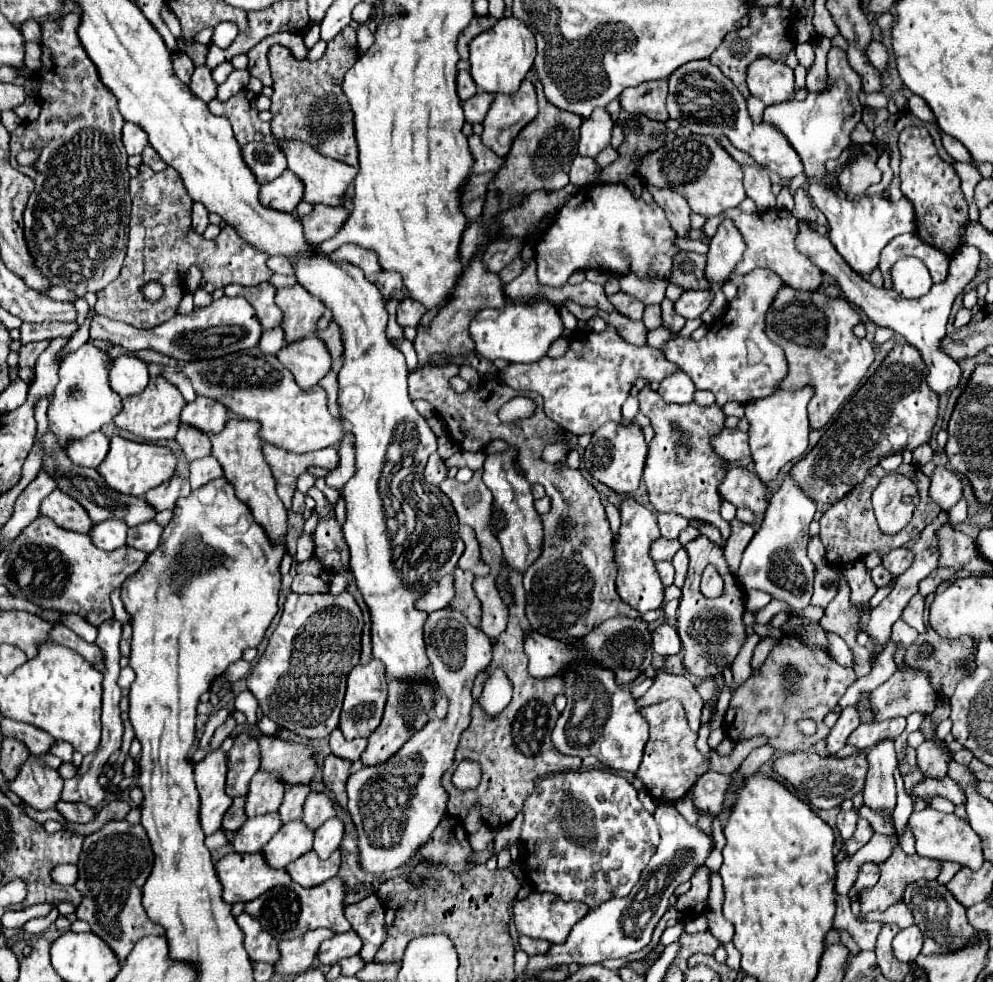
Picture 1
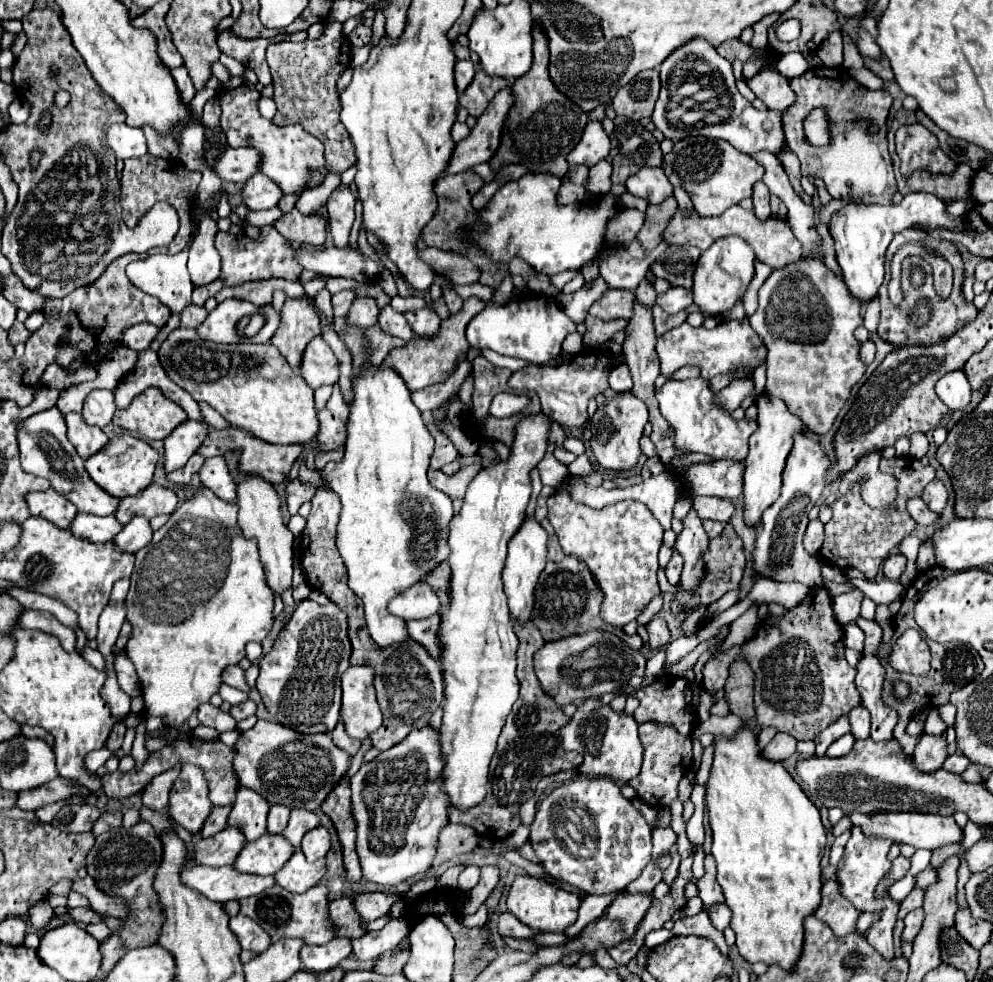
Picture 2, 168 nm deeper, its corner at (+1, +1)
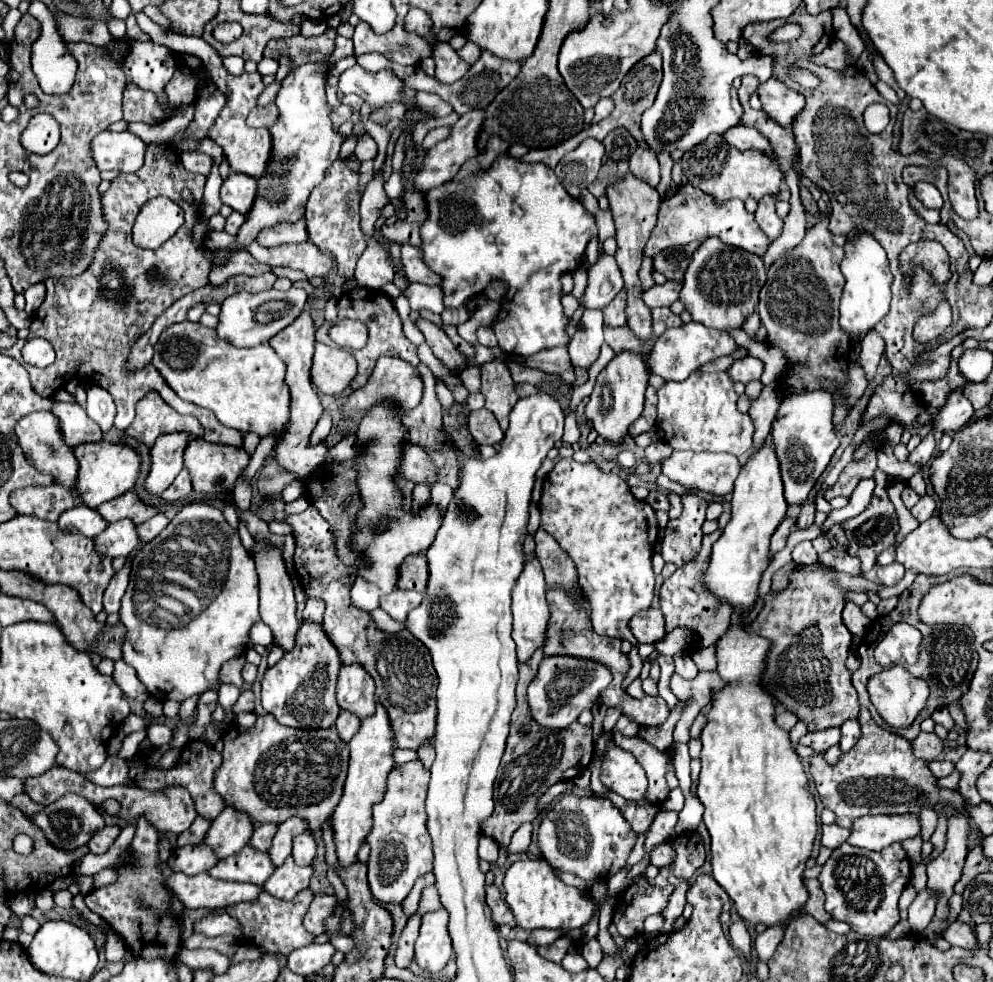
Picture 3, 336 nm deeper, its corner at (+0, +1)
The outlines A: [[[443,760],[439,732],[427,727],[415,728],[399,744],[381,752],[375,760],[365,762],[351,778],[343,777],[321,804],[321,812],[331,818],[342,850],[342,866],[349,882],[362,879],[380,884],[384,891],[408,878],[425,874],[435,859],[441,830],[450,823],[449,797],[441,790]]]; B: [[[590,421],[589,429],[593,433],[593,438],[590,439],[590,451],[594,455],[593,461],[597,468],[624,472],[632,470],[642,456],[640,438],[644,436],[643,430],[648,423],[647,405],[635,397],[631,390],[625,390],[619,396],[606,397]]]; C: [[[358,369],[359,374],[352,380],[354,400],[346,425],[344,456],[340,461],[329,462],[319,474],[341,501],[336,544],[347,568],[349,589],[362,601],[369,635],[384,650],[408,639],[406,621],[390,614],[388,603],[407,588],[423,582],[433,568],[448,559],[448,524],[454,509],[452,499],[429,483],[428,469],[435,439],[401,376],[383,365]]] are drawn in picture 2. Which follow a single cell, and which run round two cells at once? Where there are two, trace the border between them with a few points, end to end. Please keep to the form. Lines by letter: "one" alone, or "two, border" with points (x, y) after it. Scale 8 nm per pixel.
A: two, border (350, 780), (351, 814), (355, 821), (355, 850), (362, 877)
B: one
C: one

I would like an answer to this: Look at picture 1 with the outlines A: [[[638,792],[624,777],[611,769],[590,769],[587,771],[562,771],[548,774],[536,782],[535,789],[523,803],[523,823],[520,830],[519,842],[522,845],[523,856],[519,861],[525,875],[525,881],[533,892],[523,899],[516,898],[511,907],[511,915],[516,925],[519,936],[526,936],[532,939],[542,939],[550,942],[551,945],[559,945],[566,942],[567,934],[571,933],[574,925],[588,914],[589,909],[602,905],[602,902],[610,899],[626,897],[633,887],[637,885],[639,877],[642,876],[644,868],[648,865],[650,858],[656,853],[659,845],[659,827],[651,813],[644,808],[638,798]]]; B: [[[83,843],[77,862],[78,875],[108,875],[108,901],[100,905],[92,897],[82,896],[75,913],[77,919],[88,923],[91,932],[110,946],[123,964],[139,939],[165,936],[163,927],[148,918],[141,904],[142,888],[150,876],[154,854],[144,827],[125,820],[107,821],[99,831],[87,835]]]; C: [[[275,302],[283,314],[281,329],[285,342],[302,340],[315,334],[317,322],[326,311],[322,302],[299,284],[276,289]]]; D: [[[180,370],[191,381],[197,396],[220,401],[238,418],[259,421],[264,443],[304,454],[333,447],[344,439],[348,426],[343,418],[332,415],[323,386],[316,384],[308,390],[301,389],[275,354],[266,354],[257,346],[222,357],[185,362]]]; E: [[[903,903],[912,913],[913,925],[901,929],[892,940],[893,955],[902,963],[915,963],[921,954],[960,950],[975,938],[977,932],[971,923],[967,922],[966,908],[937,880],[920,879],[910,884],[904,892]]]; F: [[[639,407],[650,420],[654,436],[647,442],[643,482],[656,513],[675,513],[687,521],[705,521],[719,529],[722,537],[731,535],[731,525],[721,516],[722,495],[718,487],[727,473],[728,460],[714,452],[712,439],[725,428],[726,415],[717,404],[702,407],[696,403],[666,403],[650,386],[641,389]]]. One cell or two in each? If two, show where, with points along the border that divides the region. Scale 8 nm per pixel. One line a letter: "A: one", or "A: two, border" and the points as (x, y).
A: two, border (533, 890), (552, 892), (563, 900), (579, 900), (589, 908)
B: one
C: one
D: one
E: two, border (913, 924), (917, 927), (922, 937), (921, 953)
F: one

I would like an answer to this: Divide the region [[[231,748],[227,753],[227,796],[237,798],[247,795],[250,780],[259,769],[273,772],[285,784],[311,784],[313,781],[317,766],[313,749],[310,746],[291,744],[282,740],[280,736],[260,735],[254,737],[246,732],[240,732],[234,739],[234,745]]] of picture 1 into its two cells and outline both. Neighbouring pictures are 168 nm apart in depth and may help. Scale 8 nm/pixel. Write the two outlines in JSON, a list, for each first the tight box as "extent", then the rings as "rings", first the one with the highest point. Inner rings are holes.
[{"extent":[226,732,259,798],"rings":[[[240,732],[231,748],[227,753],[226,793],[233,798],[244,797],[250,780],[259,771],[259,741],[257,737]]]},{"extent":[257,736,316,784],"rings":[[[257,736],[261,750],[259,769],[279,776],[285,784],[311,784],[316,772],[313,749],[291,744],[280,736]]]}]

